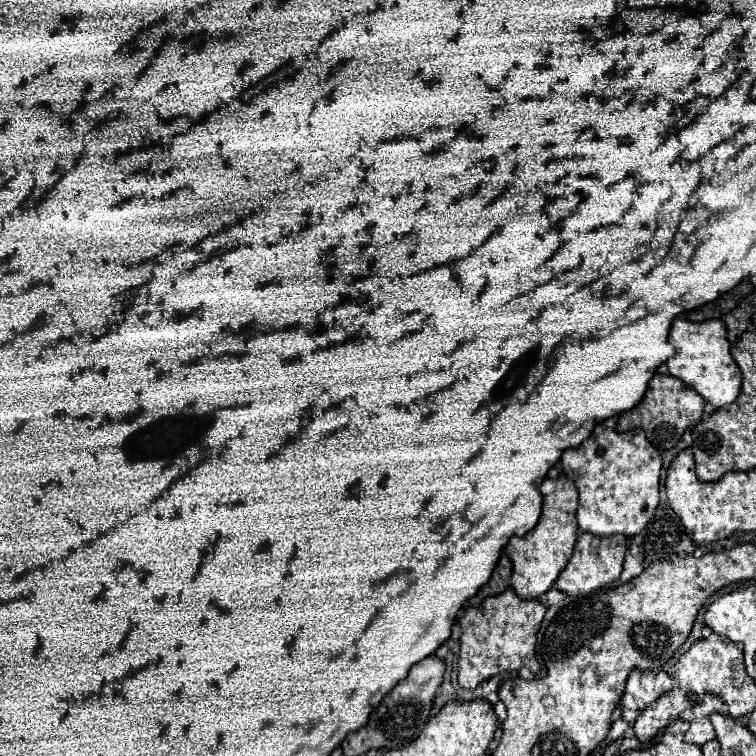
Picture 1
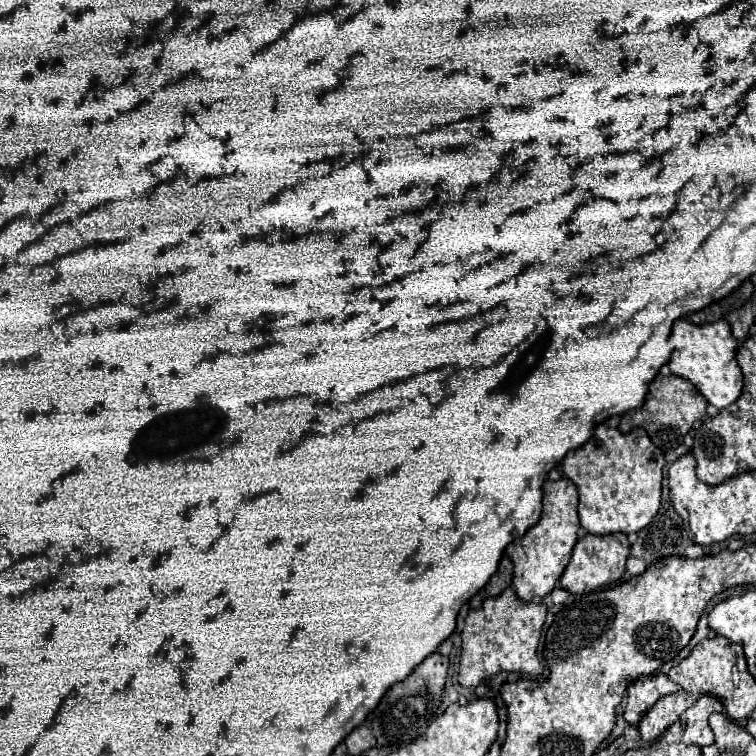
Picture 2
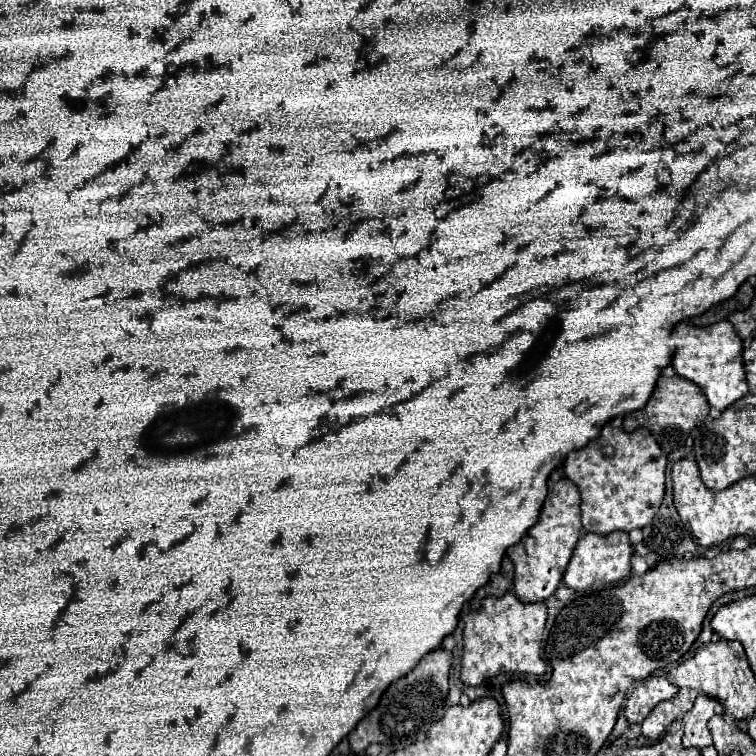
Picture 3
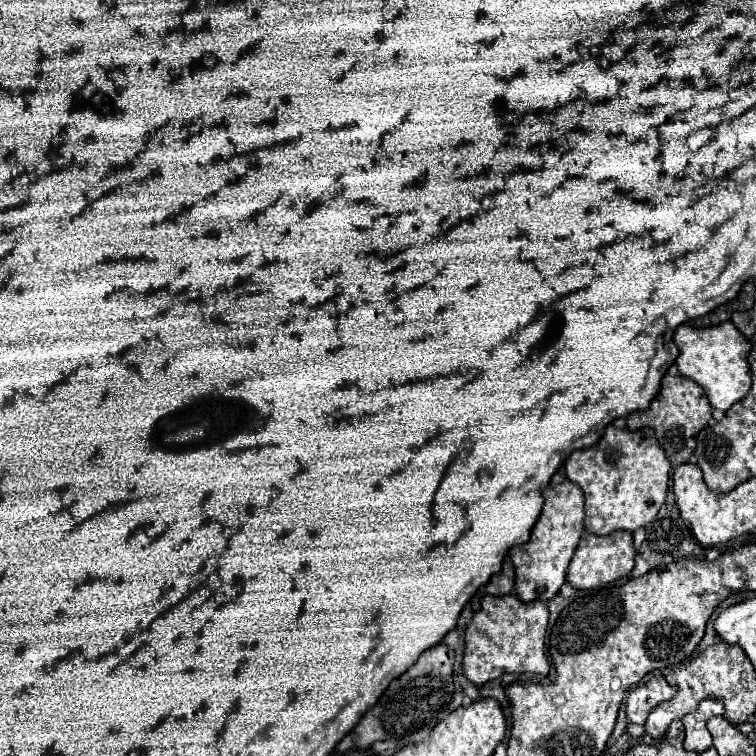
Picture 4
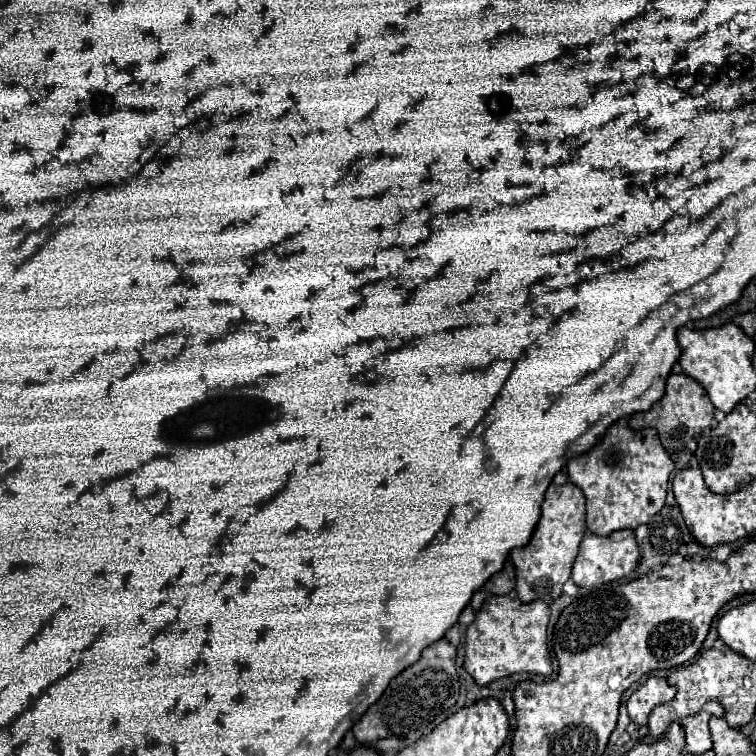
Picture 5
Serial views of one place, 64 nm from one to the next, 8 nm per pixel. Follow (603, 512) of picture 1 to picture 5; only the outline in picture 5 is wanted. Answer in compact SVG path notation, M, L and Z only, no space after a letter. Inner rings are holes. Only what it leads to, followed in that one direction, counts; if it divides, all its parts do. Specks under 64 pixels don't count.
M614 426L608 430L604 442L590 452L574 456L566 466L570 482L580 486L586 496L586 526L598 536L608 536L614 530L624 528L634 530L640 524L648 524L664 506L670 472L674 470L674 462L660 444L654 428L630 432L634 444L626 444L626 452L620 450L624 442L620 444L620 438L616 438L612 430Z

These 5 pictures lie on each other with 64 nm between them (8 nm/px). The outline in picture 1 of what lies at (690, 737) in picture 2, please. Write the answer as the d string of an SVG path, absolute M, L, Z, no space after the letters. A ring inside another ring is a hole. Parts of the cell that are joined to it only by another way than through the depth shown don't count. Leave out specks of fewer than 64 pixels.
M708 694L708 696L704 696L704 700L698 706L682 712L680 718L690 722L690 730L684 734L684 740L688 744L698 744L698 746L712 740L714 738L714 728L712 728L708 716L712 712L720 712L720 708L722 708L722 700L714 694Z

